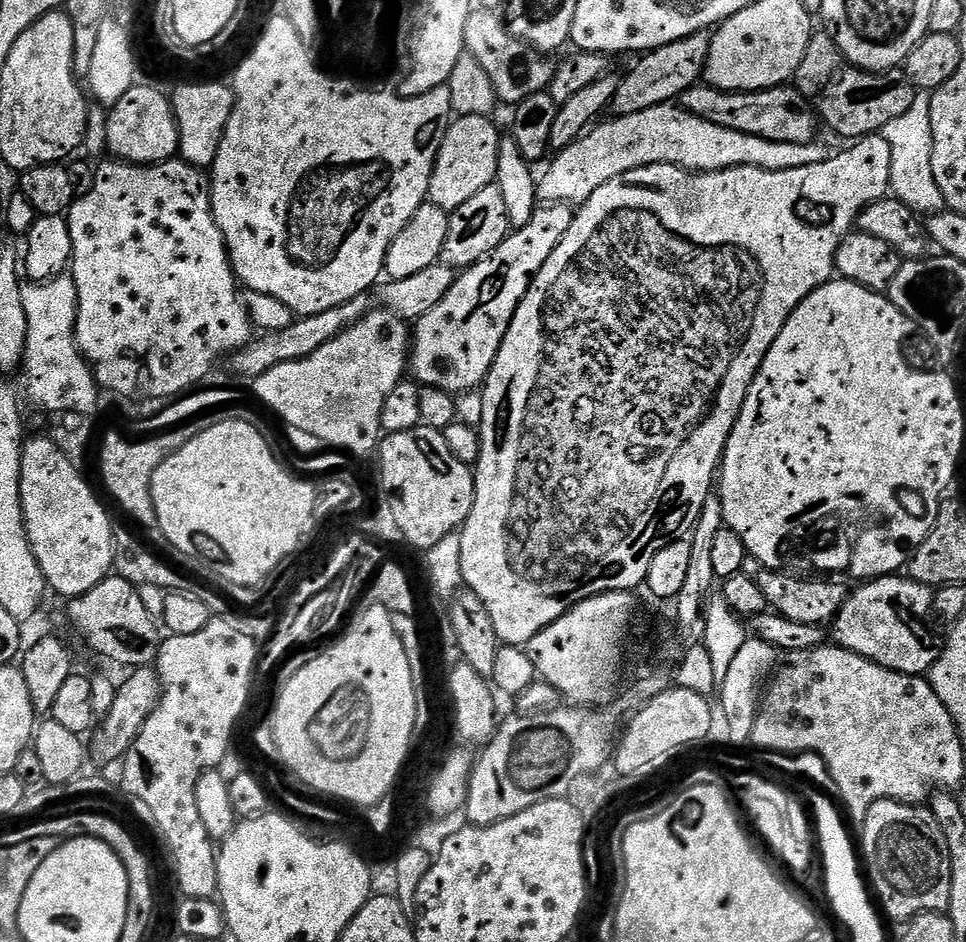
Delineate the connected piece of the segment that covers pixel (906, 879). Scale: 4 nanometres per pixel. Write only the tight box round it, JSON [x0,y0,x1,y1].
[862,800,950,922]

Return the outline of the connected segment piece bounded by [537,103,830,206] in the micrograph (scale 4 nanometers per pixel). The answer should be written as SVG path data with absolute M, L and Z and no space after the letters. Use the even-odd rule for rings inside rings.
M675 103L659 104L650 110L609 121L595 125L571 146L556 154L557 157L537 181L539 201L578 206L606 182L630 170L655 164L673 164L687 172L721 172L742 166L762 170L798 170L798 166L814 166L830 155L829 147L823 142L770 142L754 134L714 126L714 122L706 122L706 118L698 118Z

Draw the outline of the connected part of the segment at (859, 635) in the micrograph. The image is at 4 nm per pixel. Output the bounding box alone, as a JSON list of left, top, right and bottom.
[831,574,940,676]

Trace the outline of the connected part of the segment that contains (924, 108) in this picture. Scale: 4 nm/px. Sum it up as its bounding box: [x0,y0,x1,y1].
[880,89,947,215]

